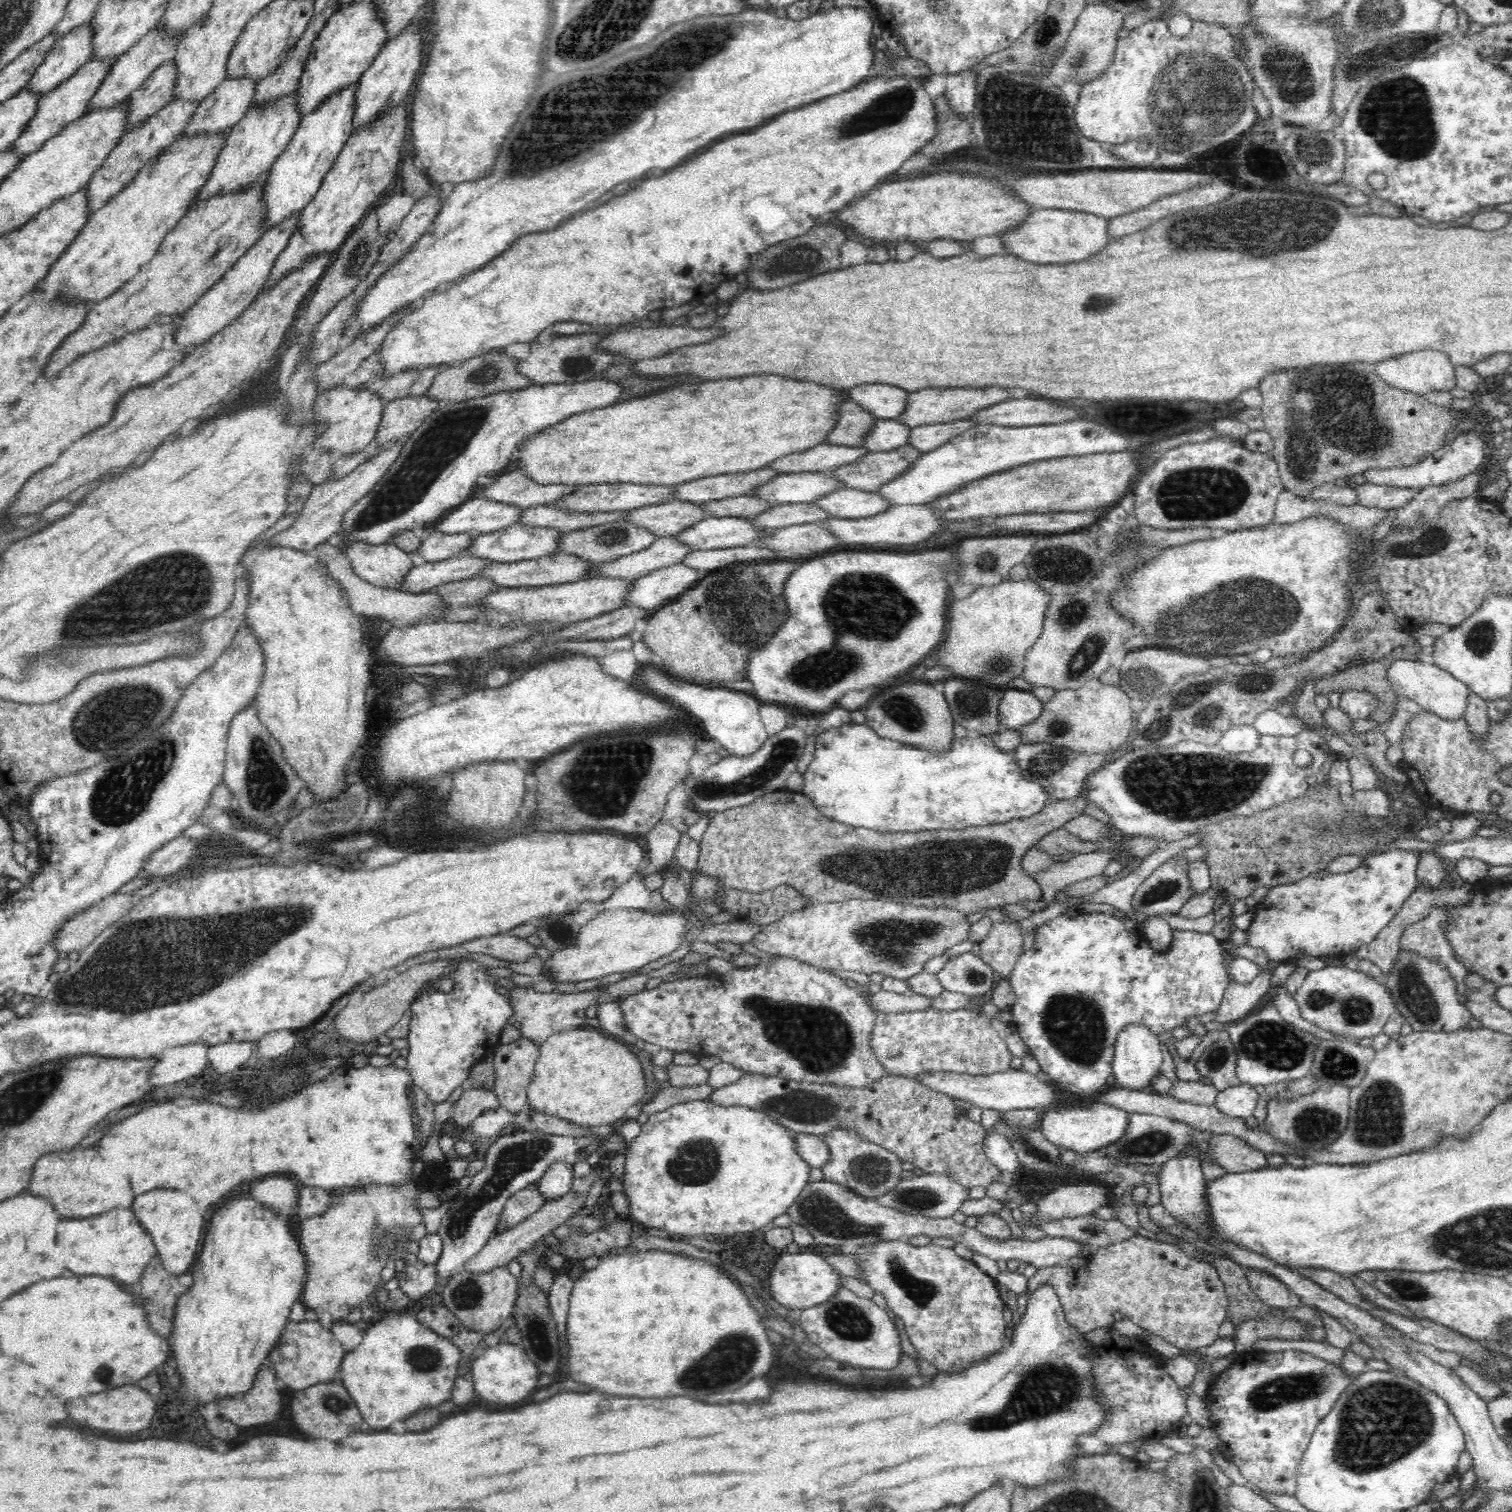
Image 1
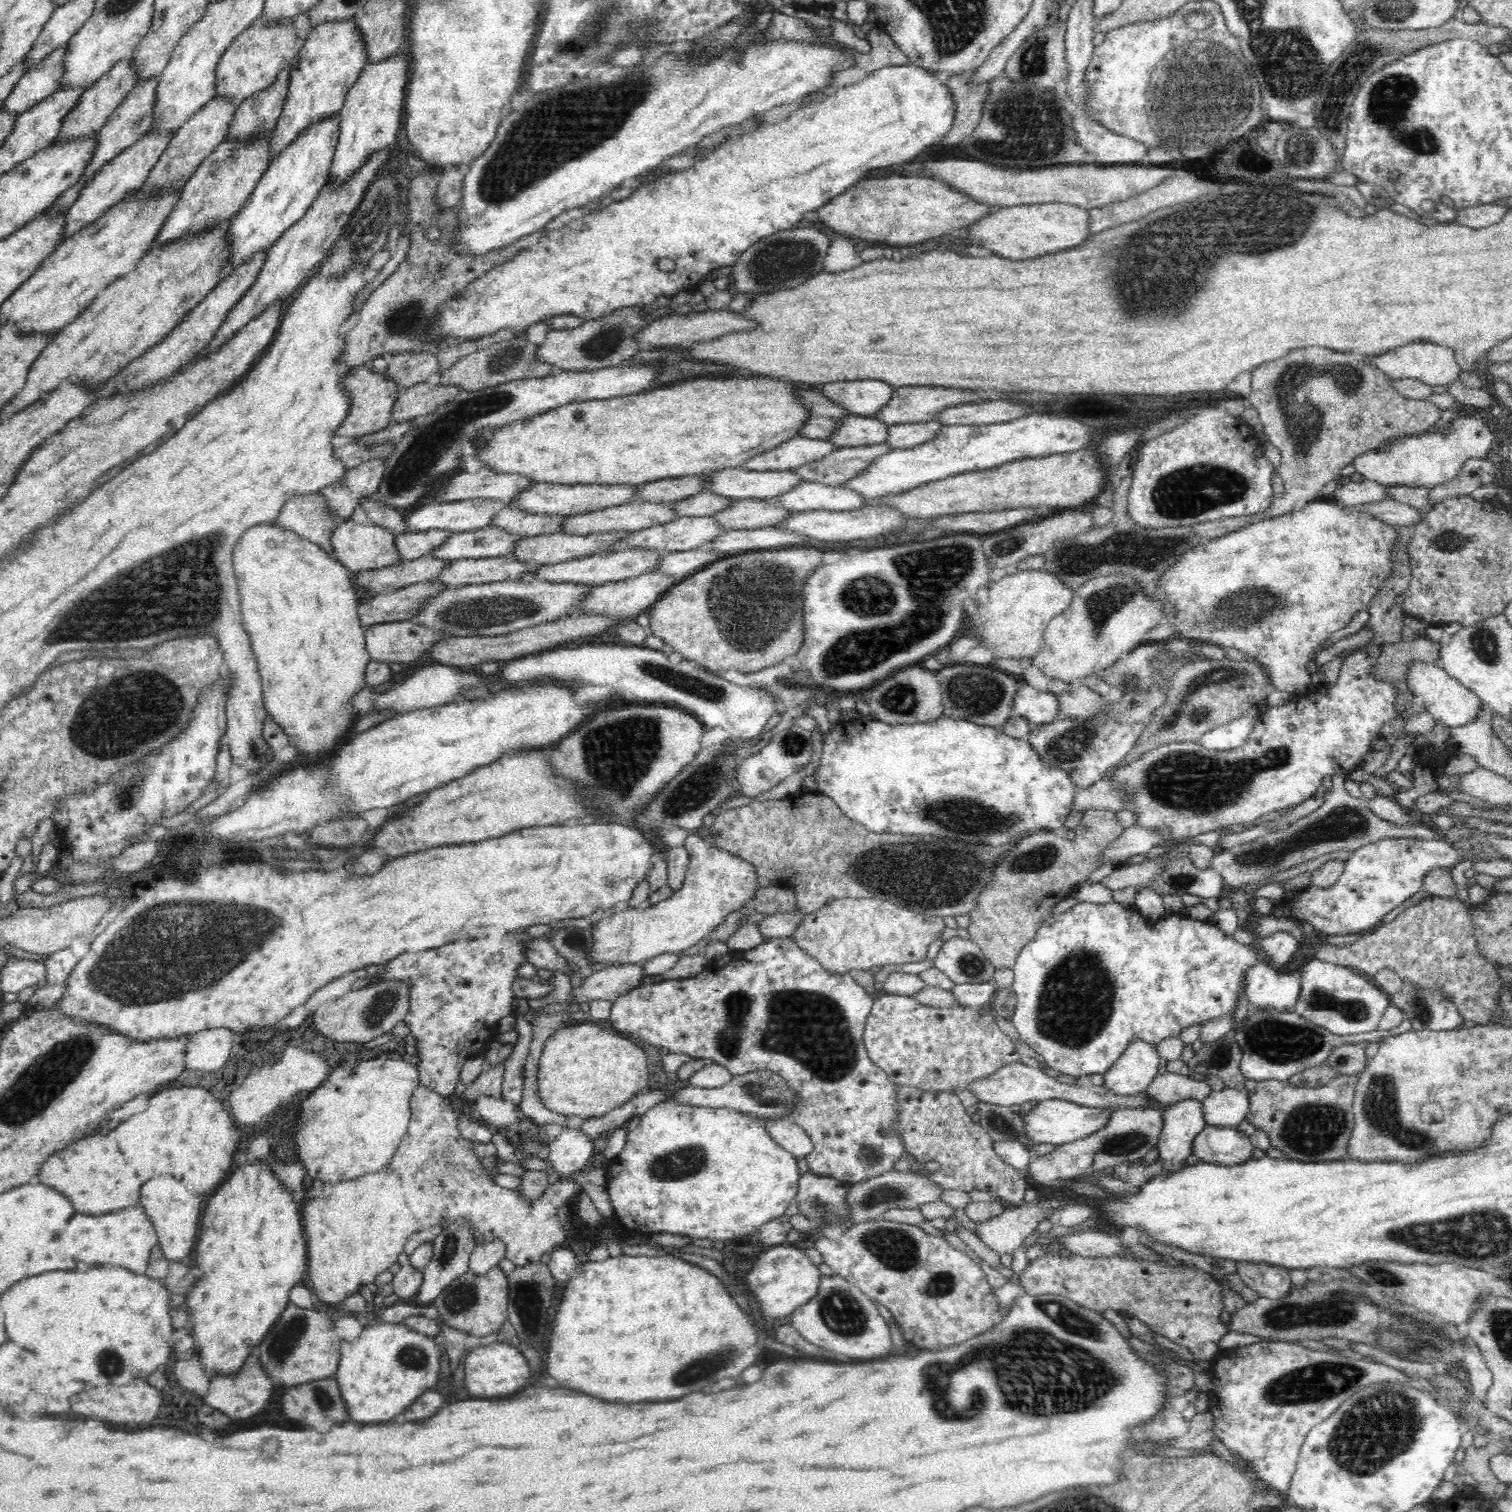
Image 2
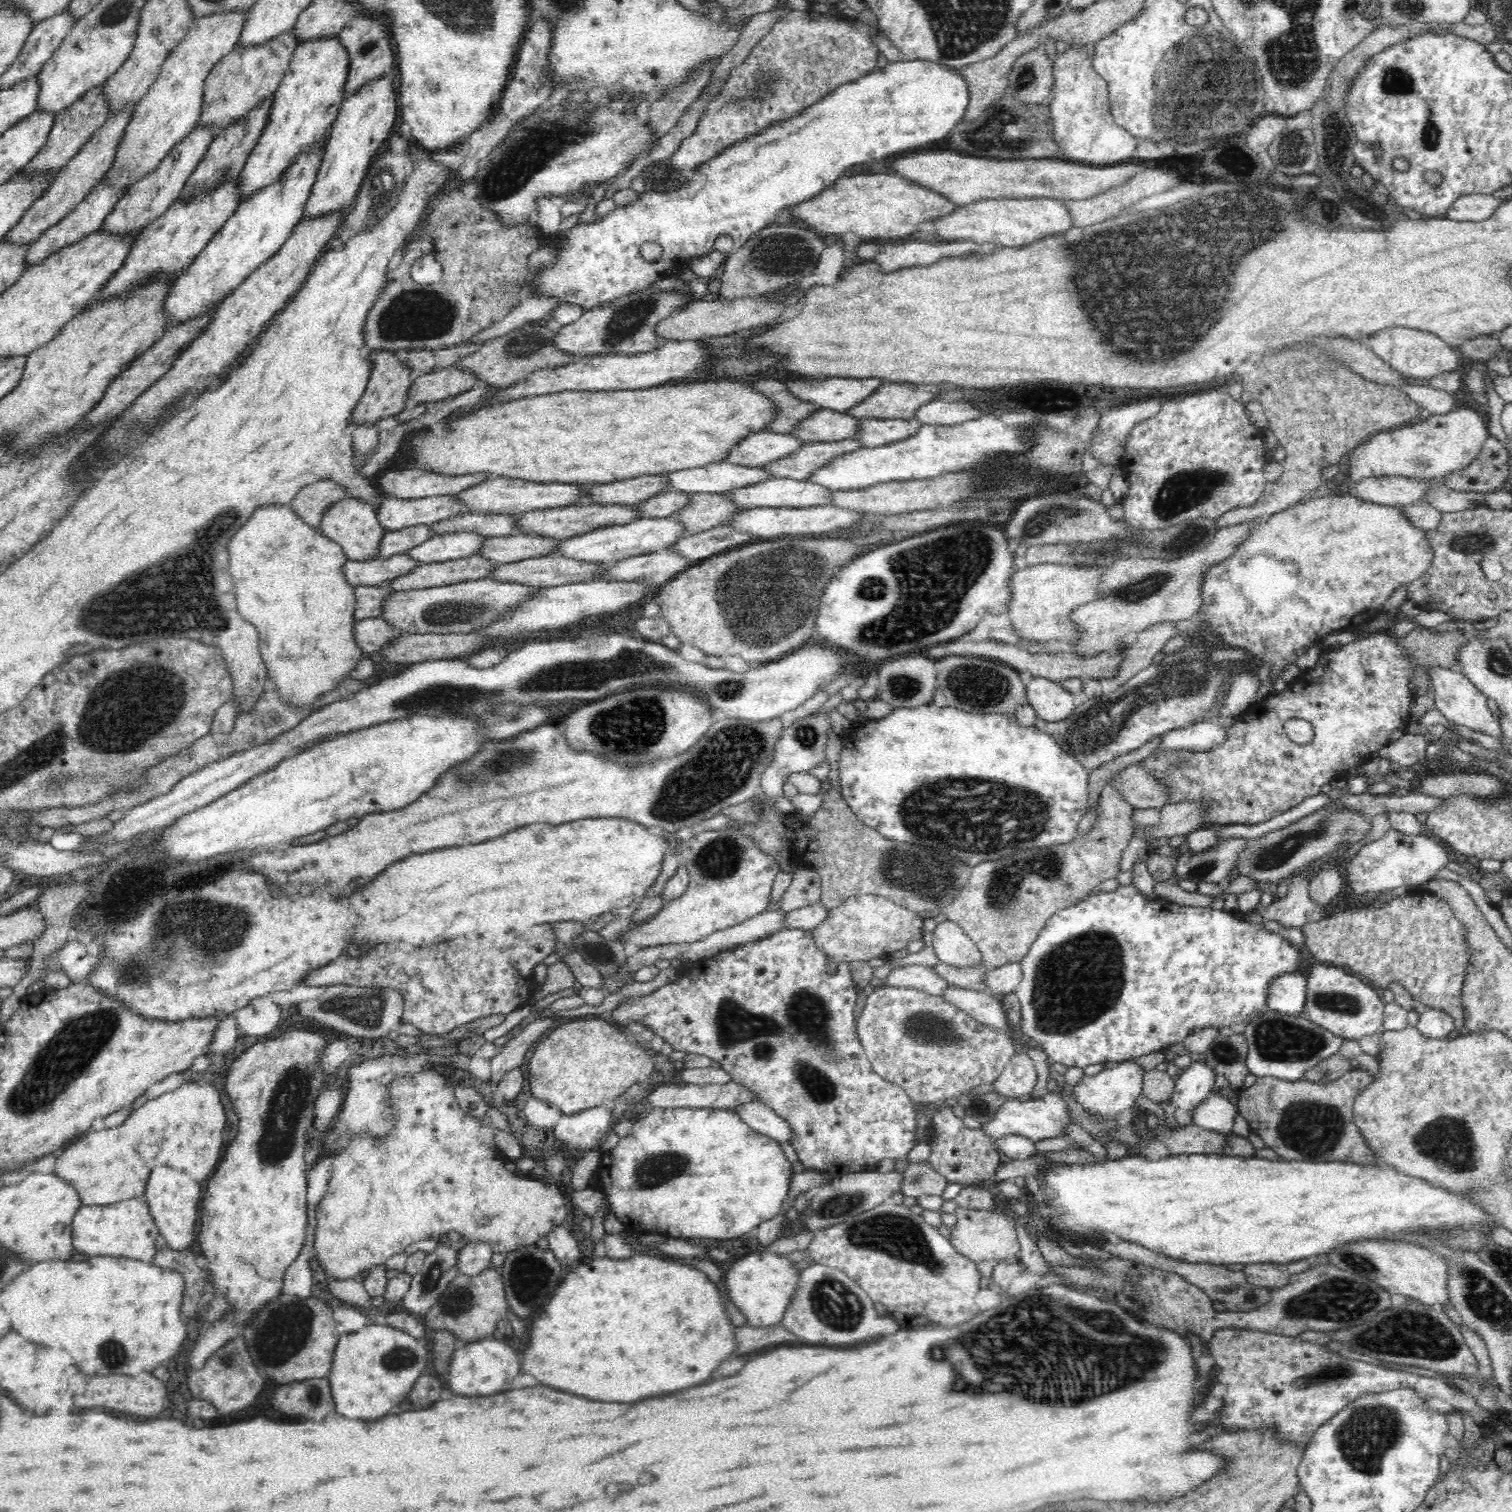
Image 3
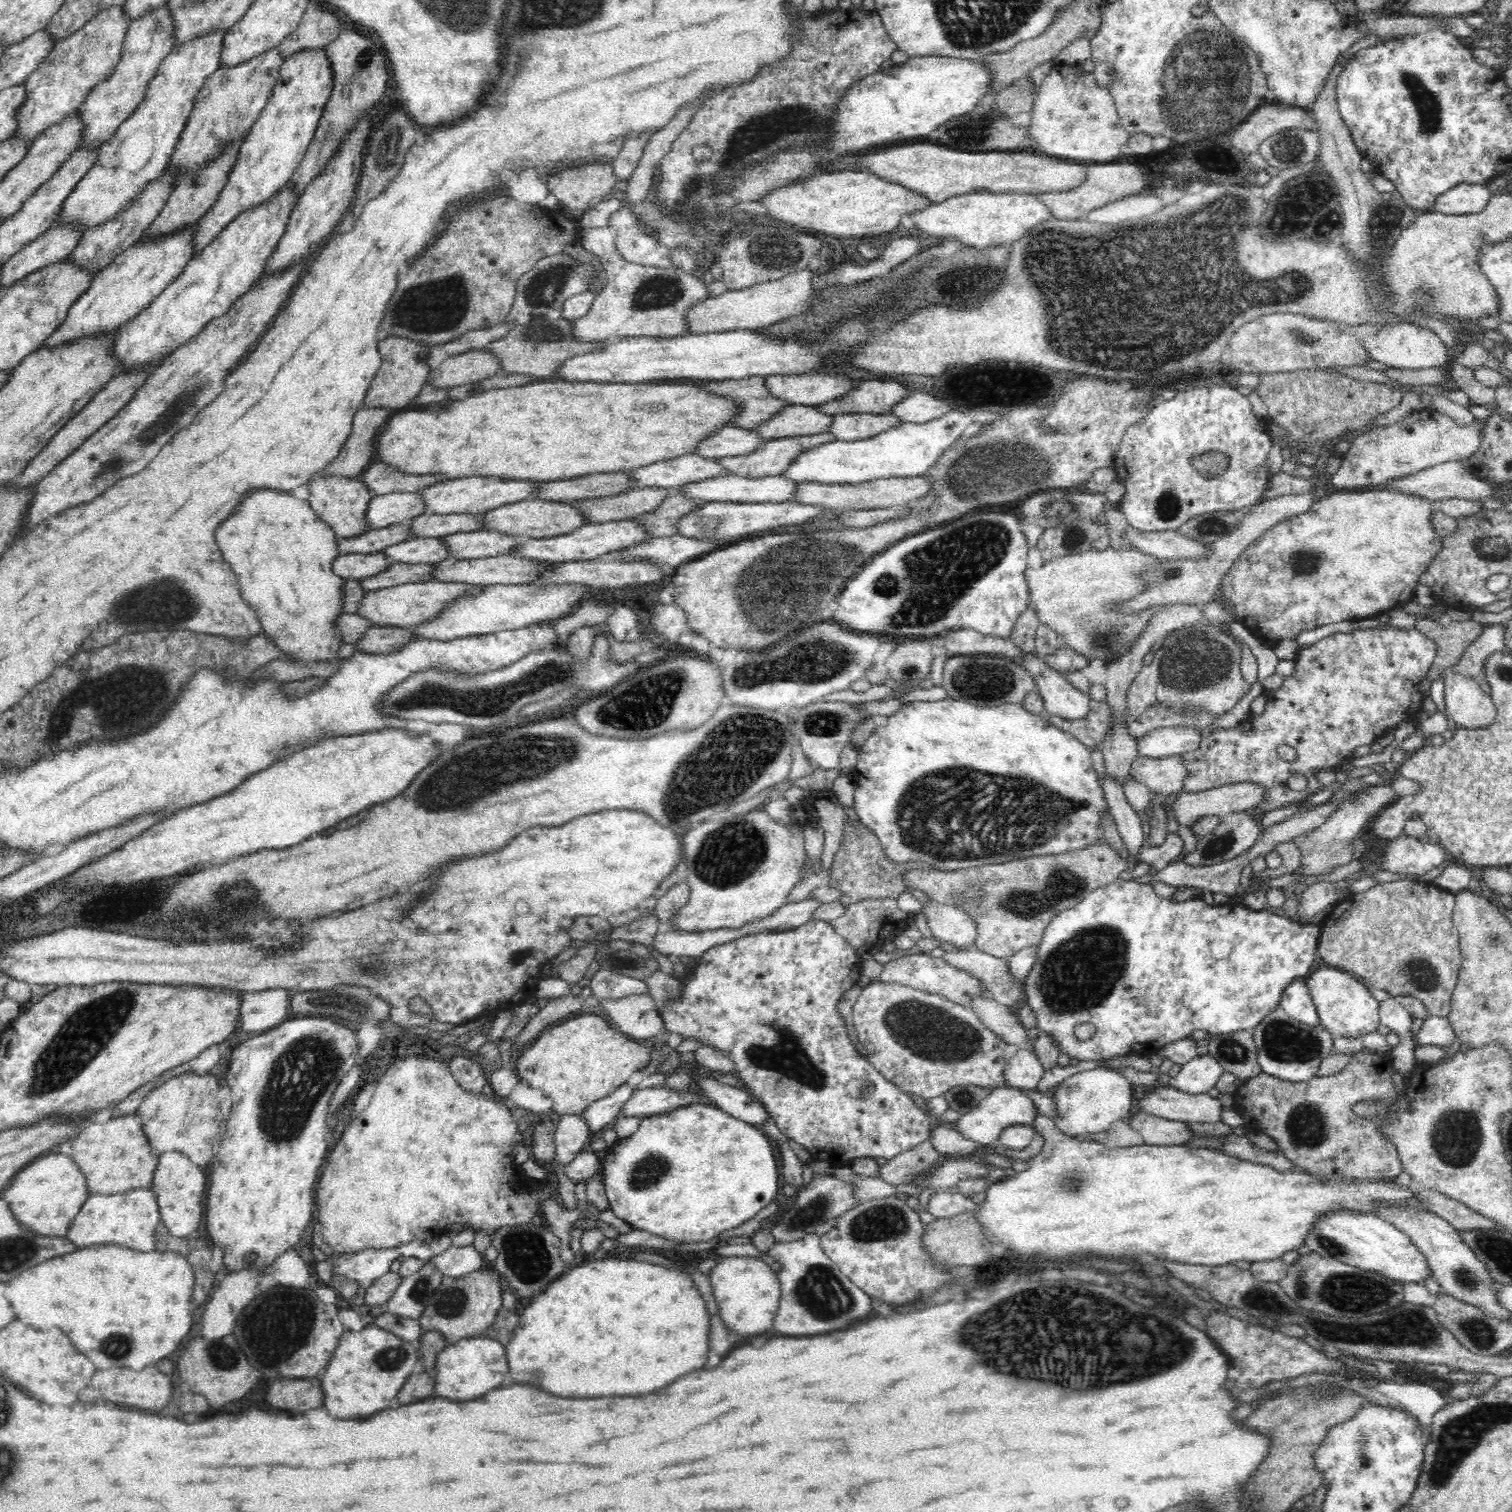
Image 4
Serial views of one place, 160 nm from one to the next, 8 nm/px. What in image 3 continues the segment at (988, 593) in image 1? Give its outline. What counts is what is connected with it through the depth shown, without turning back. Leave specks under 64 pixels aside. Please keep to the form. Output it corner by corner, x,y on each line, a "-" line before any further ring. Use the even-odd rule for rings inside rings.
1040,563
1027,566
1024,569
1016,569
1009,577
1007,588
1009,588
1010,620
1018,634
1026,640
1034,642
1064,642
1071,644
1077,637
1077,632
1071,624
1068,616
1088,600
1092,600
1092,590
1096,589
1097,582
1100,580
1100,572
1104,572
1104,566
1100,565
1076,565
1074,563

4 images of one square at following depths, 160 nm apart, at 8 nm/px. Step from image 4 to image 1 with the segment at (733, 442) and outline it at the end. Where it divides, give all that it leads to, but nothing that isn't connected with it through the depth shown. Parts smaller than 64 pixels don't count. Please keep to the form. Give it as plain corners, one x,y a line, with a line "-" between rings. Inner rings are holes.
822,443
811,450
788,455
769,464
780,473
827,471
862,458
868,451
863,446
849,447

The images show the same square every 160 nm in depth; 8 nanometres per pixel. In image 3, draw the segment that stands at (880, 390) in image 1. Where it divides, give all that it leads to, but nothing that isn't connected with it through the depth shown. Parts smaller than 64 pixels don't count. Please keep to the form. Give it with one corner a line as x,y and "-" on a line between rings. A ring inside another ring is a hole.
828,377
828,380
783,382
800,400
807,400
823,409
844,413
867,400
885,381
877,378
853,379

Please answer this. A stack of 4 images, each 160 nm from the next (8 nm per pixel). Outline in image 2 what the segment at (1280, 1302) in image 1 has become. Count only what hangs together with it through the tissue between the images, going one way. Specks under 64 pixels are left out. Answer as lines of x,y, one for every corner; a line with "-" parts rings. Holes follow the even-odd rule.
1236,1260
1236,1269
1237,1275
1257,1297
1276,1300
1288,1296
1292,1290
1287,1268

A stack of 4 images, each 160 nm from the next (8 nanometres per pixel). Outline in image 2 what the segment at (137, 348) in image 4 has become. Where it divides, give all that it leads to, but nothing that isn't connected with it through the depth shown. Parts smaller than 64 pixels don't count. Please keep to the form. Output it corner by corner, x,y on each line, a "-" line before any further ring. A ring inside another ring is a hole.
340,111
330,113
308,128
293,140
270,162
252,194
244,206
235,214
231,225
233,238
233,260
231,266
224,268
226,277
237,266
244,265
253,254
264,248
271,248
312,206
315,198
327,184
335,150
339,144

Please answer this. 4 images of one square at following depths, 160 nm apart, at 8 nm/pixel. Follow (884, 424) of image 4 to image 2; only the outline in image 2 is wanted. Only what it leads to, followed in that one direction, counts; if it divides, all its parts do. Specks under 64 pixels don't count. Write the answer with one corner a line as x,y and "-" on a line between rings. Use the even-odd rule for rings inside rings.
939,419
929,420
927,423
906,423
888,425
888,440
894,449
918,447
934,439
944,424

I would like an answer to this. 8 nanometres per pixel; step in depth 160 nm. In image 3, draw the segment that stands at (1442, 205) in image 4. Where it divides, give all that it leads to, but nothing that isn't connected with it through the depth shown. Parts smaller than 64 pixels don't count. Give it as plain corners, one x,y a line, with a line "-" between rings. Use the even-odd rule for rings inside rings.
1462,196
1452,204
1452,208
1444,216
1456,221
1478,222
1486,220
1486,217
1489,217
1501,204
1502,200
1494,196

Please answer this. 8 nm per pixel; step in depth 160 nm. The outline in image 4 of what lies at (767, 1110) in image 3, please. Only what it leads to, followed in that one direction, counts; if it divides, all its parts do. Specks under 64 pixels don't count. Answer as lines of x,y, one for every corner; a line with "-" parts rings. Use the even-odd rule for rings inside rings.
698,1075
695,1078
699,1092
711,1099
719,1109
754,1125
757,1128
767,1121
769,1112
761,1101
756,1101
744,1090
724,1084
712,1076

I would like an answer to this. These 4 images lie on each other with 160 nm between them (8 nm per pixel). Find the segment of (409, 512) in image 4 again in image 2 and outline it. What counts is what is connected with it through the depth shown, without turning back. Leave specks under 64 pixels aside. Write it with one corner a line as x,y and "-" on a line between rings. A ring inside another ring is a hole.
472,499
457,502
424,503
408,515
403,515
406,520
408,532
424,532
430,529
450,530
452,533
476,530
488,527
495,514
498,514
505,505
496,499

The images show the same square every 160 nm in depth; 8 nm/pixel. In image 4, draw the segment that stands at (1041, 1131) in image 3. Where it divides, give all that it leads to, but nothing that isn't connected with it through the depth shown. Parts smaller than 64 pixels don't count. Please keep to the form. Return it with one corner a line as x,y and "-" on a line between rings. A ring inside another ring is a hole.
995,1087
972,1110
960,1115
960,1118
950,1123
964,1138
978,1142
984,1146
996,1144
1001,1132
1012,1126
1032,1126
1040,1112
1034,1107
1032,1100
1020,1089
1014,1087

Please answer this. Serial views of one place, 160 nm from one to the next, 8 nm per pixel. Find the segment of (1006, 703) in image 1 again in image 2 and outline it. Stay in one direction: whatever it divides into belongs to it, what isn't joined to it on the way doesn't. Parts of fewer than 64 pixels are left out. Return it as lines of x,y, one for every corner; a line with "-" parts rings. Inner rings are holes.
1023,682
1014,697
1014,715
1036,725
1060,719
1057,695
1048,690
1038,691

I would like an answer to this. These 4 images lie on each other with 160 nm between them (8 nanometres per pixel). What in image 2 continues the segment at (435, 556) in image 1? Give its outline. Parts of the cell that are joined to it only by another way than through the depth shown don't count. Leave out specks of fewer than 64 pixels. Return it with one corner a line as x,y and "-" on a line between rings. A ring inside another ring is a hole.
430,529
424,532
408,532
395,535
395,545
401,560
409,561
428,555
431,550
444,544
450,534
446,530

